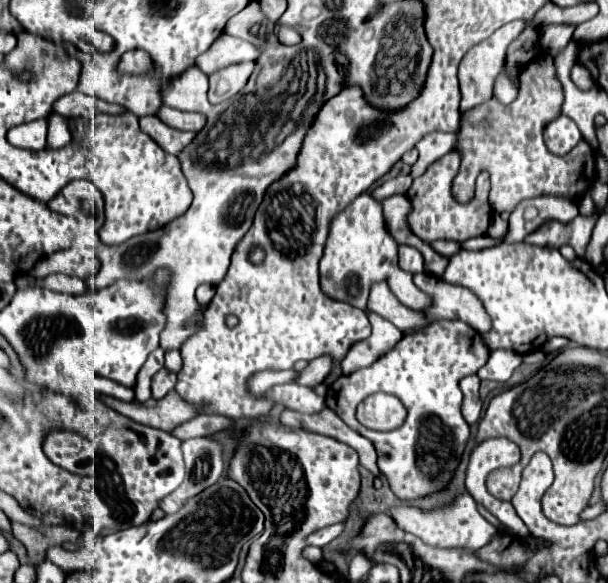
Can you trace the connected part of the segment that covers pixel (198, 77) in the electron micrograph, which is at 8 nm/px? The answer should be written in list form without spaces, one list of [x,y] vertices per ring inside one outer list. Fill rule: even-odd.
[[[195,65],[190,67],[165,85],[163,91],[163,101],[165,105],[173,107],[183,112],[201,112],[207,115],[207,125],[203,131],[197,133],[195,141],[179,155],[181,165],[183,165],[183,175],[189,183],[189,189],[193,191],[193,203],[187,209],[187,213],[179,215],[173,219],[169,225],[159,227],[155,231],[149,231],[145,235],[133,237],[121,245],[109,247],[99,243],[97,255],[101,259],[101,271],[97,277],[87,279],[87,289],[95,291],[97,287],[111,285],[115,279],[145,279],[145,275],[151,275],[159,267],[169,267],[173,271],[173,283],[167,285],[167,305],[165,305],[165,315],[167,315],[167,327],[163,331],[161,347],[155,349],[149,359],[145,361],[145,367],[141,367],[137,375],[137,385],[135,385],[135,397],[137,401],[147,401],[151,399],[151,377],[163,369],[163,351],[169,349],[181,349],[181,345],[193,335],[193,329],[201,327],[203,311],[199,301],[195,299],[195,289],[201,283],[219,283],[229,267],[231,253],[235,251],[237,243],[243,239],[247,229],[253,223],[253,217],[263,201],[265,191],[281,179],[281,175],[289,173],[293,167],[297,167],[297,155],[301,151],[301,135],[303,131],[293,131],[291,137],[287,137],[283,143],[273,147],[265,159],[245,159],[245,163],[237,163],[233,171],[209,171],[209,163],[201,163],[199,147],[201,139],[213,129],[213,119],[221,119],[221,111],[209,105],[208,98],[208,77]],[[197,105],[202,105],[198,109]],[[193,319],[193,323],[191,323]]]

